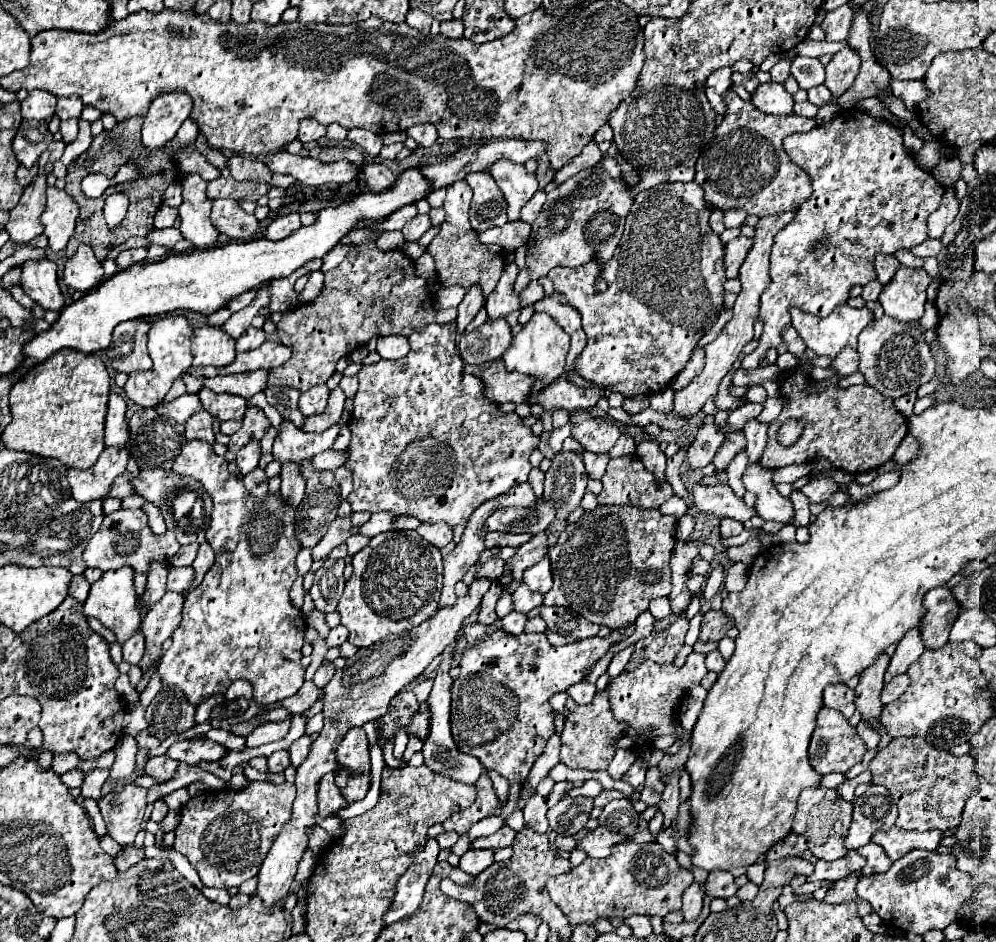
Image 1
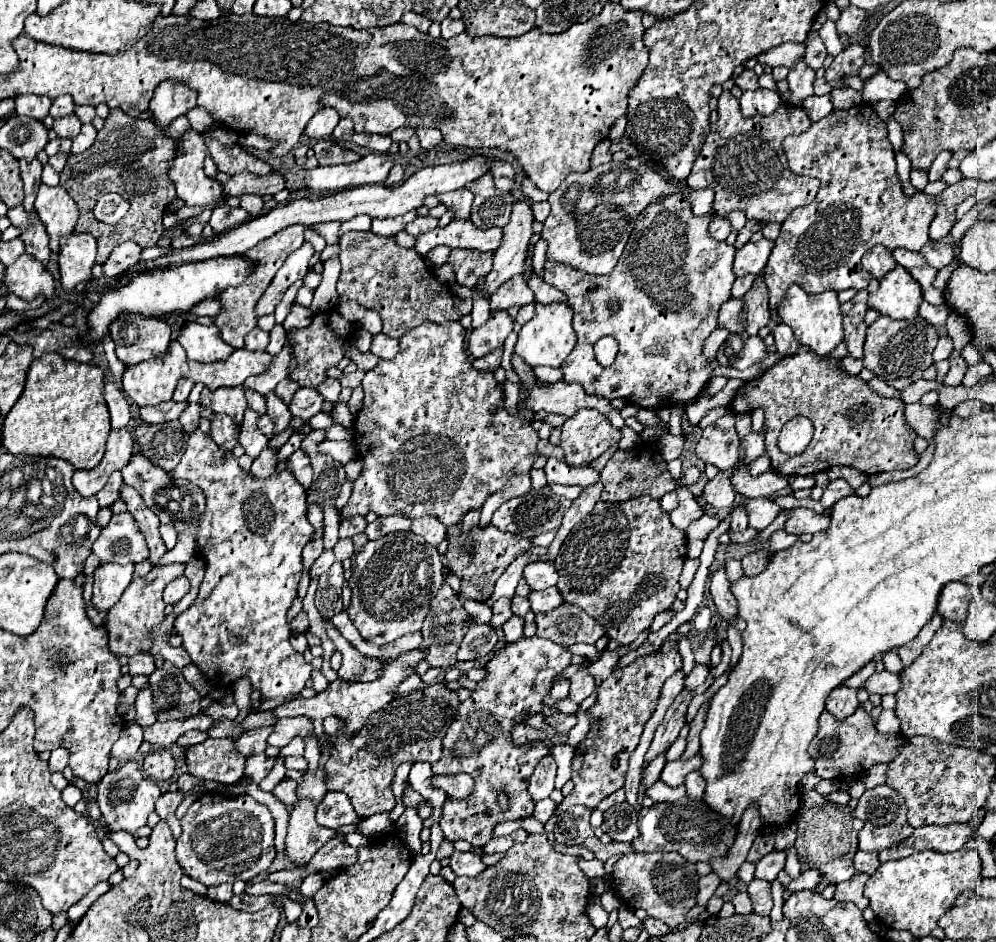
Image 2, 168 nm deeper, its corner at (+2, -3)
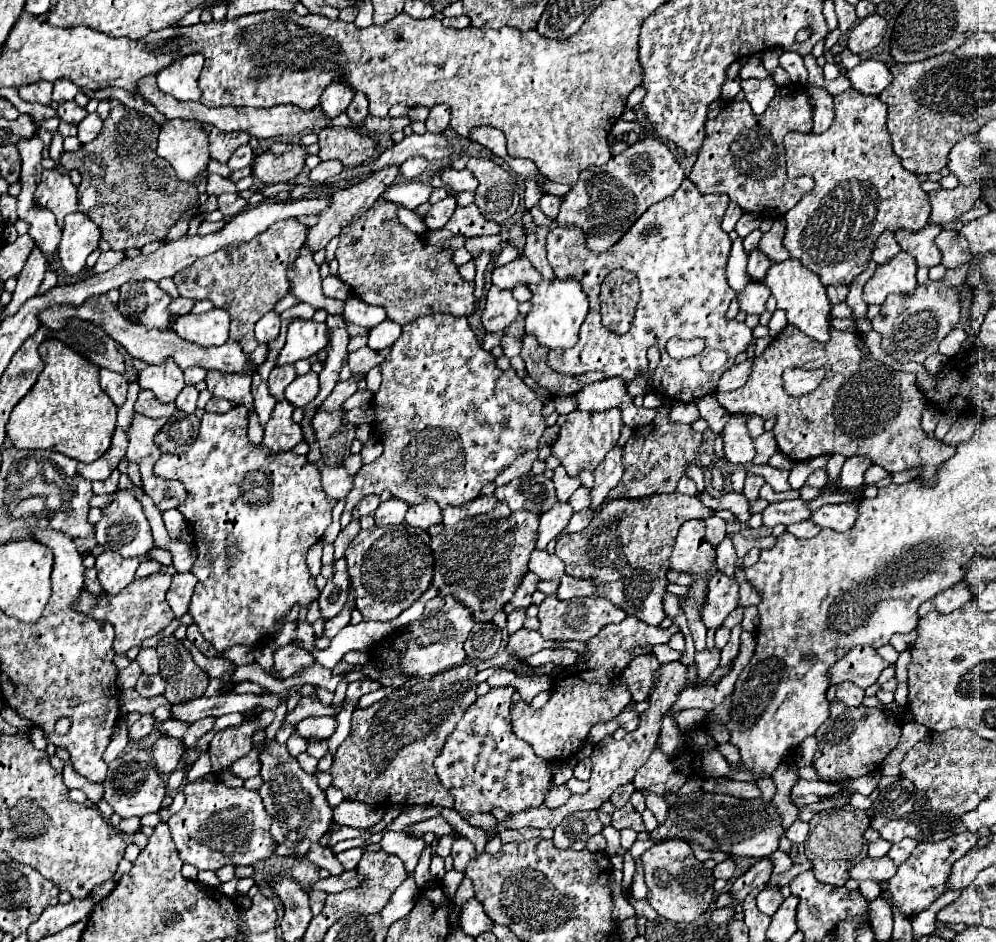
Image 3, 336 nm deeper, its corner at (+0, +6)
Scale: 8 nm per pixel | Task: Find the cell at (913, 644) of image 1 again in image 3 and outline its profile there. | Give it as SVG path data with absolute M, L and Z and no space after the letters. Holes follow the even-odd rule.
M956 583L948 591L942 591L938 597L932 599L932 609L938 613L950 613L950 611L962 607L968 599L970 599L968 587L964 587L964 583Z

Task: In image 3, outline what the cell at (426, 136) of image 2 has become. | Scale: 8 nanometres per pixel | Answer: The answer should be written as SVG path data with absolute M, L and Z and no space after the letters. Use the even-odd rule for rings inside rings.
M440 105L440 107L432 107L430 109L430 115L426 119L426 129L430 133L442 133L450 123L450 111L448 107Z

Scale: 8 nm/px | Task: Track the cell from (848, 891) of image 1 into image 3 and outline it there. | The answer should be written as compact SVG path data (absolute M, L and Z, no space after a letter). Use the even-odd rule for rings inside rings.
M866 857L856 867L852 867L848 871L848 875L854 881L858 881L858 883L866 881L866 879L882 883L882 881L892 879L892 875L896 875L896 865L888 857L882 857L882 859L870 859L870 857Z

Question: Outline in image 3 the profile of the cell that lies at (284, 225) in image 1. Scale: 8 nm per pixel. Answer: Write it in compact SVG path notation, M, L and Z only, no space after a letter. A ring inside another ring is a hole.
M284 219L260 233L256 239L252 239L252 243L226 247L224 251L200 257L190 267L174 275L178 293L190 299L208 299L214 303L214 307L226 309L230 313L230 339L238 341L244 353L252 353L258 345L254 337L256 321L272 311L276 301L290 291L286 267L298 257L306 231L308 227L298 219Z

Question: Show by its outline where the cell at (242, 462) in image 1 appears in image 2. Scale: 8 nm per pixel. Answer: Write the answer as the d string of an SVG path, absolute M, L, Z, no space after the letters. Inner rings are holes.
M248 408L244 422L240 426L240 438L238 438L238 442L244 446L246 454L252 458L256 458L260 454L260 450L268 444L268 438L258 430L258 418L260 418L260 414L254 412L252 408Z

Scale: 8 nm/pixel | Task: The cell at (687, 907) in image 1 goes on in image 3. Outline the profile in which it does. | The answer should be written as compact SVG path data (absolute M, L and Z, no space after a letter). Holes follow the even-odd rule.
M728 859L728 861L724 861L724 863L718 863L718 865L714 867L714 877L728 881L728 879L734 875L734 869L736 869L736 861L734 861L734 859Z

